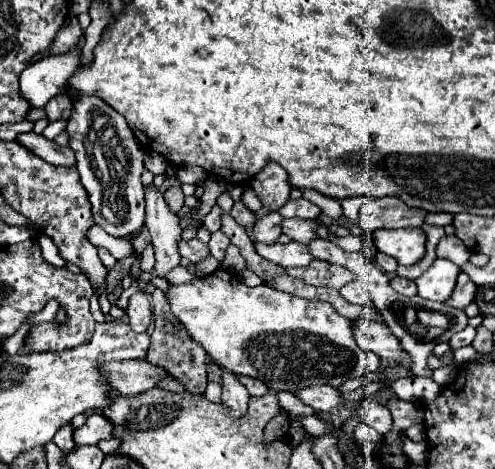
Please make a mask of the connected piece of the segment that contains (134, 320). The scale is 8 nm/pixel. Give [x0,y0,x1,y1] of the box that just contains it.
[126,293,152,333]

